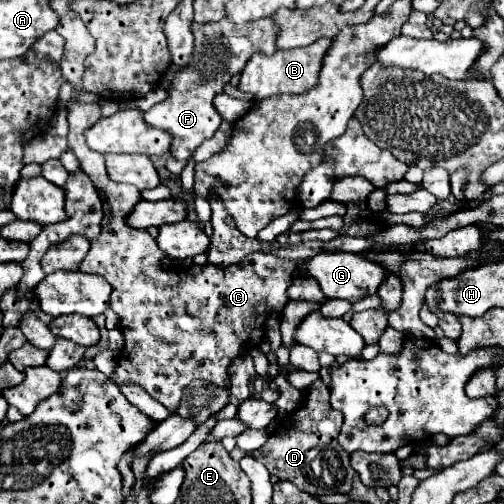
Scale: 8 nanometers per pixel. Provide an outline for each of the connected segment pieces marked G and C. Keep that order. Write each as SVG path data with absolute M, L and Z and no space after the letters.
M320 252L312 260L304 262L300 268L308 270L308 274L318 280L326 298L348 300L350 304L354 304L366 296L374 296L378 292L378 286L386 278L386 270L380 264L362 260L360 254L346 254L346 252Z
M70 100L66 106L68 106L68 122L70 122L68 148L80 160L80 168L90 176L96 190L102 196L106 196L106 202L112 212L110 224L106 228L102 228L96 238L90 240L92 246L80 264L82 272L100 274L112 286L110 308L118 314L120 330L126 340L124 348L120 352L120 358L118 358L118 368L110 376L112 382L140 384L154 400L158 400L162 406L166 406L168 412L172 412L172 414L180 406L182 390L192 380L206 380L206 382L212 382L212 384L228 390L230 388L230 376L228 376L230 362L236 356L240 356L246 350L260 344L260 340L264 336L262 326L264 326L266 318L270 316L270 312L284 310L284 306L288 302L286 290L292 284L292 278L296 274L296 264L286 258L278 258L276 254L252 252L252 254L244 256L240 262L230 264L226 268L218 268L210 262L206 266L194 264L184 270L164 268L162 260L166 258L166 254L158 248L156 240L146 230L136 230L126 222L126 218L130 216L134 206L142 200L140 190L132 188L132 184L112 182L106 174L106 168L104 168L104 156L100 156L98 152L92 152L86 146L84 130L88 130L88 128L92 128L92 124L96 124L96 120L100 118L100 106L98 104L80 104L78 100Z

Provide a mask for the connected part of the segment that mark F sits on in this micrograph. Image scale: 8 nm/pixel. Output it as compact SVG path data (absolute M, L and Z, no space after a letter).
M228 18L208 24L192 22L194 34L194 54L188 66L178 68L176 76L170 82L168 98L154 104L146 114L144 120L154 126L162 128L172 134L172 148L170 154L178 160L188 160L194 150L208 138L214 136L218 126L222 124L222 116L214 108L214 96L224 92L224 84L230 82L234 74L240 74L254 52L274 54L276 38L280 28L274 24L272 18L260 18L254 22L234 24Z

